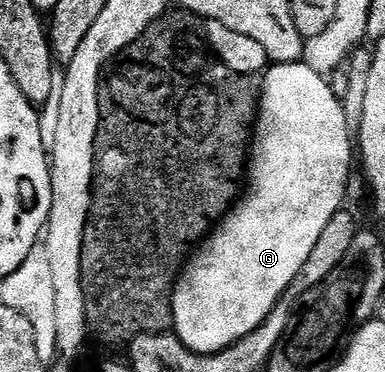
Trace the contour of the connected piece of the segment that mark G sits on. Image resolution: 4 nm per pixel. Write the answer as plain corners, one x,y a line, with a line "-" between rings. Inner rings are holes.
297,62
294,64
273,63
262,76
262,95
260,98
260,111
256,118
254,129
254,143
250,148
250,167
246,172
246,191
239,197
238,203
229,211
228,215
212,229
207,240
195,249
194,259
184,265
176,281
176,288
172,291
172,323
175,335
180,337
183,344
191,352
211,354
229,348
235,340
241,340
250,334
270,314
270,310
279,302
285,290
294,282
296,275
302,270
306,258
314,246
318,246
318,238
322,238
322,230
326,230
326,222
334,218
334,214
341,211
344,200
344,191
348,188
348,175
352,172
352,154
354,158
354,136
348,131
344,117
344,105
339,95
332,93
332,88
327,84
325,77
315,72
309,64

